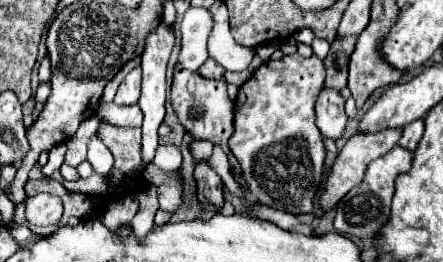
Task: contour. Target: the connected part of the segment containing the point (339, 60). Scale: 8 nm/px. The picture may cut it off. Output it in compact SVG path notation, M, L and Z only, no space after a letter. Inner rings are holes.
M334 38L334 42L330 44L330 52L324 58L324 66L326 66L326 82L324 86L342 90L346 86L346 72L348 72L348 60L354 52L356 46L356 38Z

